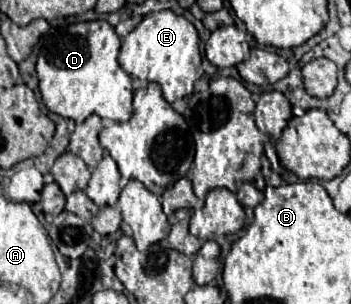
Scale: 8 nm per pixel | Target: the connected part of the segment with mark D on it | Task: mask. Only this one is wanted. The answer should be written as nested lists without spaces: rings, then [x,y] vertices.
[[[85,21],[67,27],[53,27],[51,33],[45,35],[45,43],[36,62],[39,89],[47,109],[65,119],[73,119],[77,123],[83,123],[93,113],[111,121],[129,121],[133,113],[131,107],[133,87],[131,87],[131,77],[117,63],[119,47],[121,47],[121,39],[117,37],[115,29],[107,21]]]

